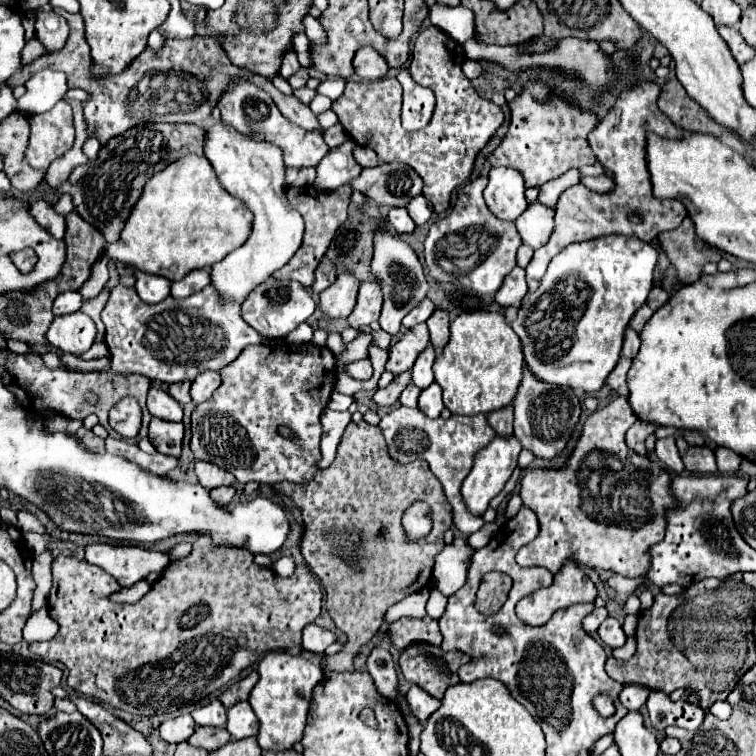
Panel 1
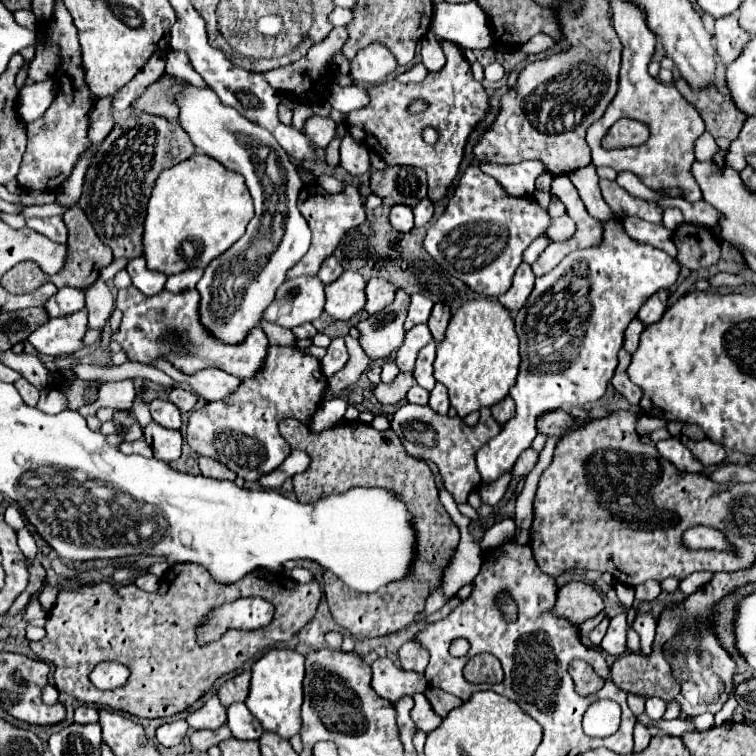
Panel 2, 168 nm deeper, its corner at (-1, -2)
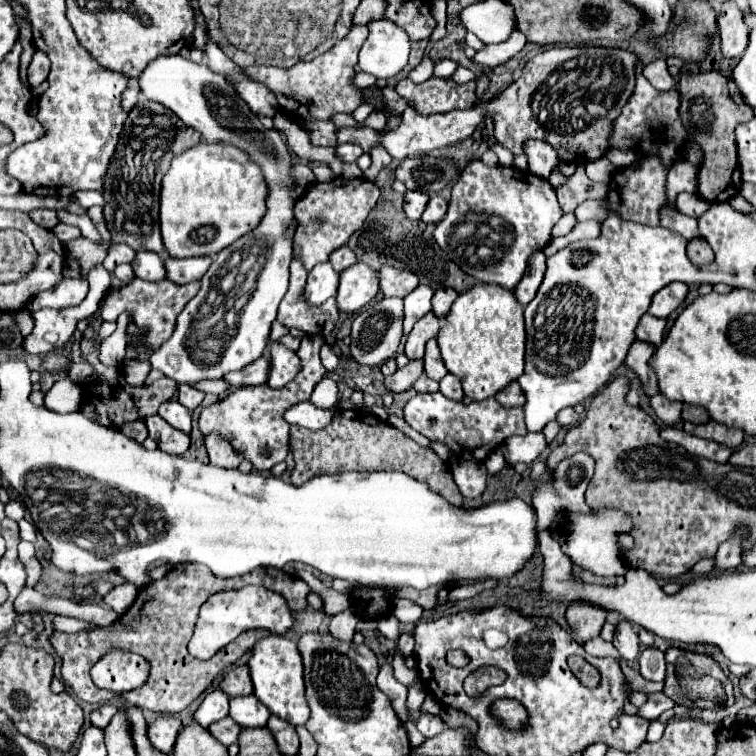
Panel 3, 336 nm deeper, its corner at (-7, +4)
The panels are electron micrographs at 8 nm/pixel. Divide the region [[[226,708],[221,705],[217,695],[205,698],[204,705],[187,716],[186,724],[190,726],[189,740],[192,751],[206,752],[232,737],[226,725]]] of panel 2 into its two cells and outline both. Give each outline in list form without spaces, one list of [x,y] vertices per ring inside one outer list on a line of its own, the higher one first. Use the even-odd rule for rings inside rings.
[[[217,695],[205,698],[204,705],[187,716],[186,724],[192,731],[211,729],[215,730],[226,725],[226,708],[221,705]]]
[[[227,725],[220,726],[215,730],[190,730],[189,733],[192,751],[198,752],[206,752],[209,748],[218,746],[219,743],[232,737],[231,730]]]

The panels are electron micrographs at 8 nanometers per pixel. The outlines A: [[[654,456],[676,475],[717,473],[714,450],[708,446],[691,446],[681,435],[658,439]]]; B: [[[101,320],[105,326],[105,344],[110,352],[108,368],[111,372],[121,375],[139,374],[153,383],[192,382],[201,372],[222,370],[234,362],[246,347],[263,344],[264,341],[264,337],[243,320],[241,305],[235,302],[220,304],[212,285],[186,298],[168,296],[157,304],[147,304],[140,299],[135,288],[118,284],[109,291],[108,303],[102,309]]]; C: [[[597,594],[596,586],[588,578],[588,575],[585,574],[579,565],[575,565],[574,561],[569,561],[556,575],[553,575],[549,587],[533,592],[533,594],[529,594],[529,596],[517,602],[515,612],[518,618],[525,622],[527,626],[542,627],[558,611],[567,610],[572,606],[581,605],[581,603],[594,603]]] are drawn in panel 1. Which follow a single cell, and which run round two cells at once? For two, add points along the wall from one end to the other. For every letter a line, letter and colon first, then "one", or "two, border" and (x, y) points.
A: two, border (676, 436), (674, 441), (686, 472)
B: one
C: one

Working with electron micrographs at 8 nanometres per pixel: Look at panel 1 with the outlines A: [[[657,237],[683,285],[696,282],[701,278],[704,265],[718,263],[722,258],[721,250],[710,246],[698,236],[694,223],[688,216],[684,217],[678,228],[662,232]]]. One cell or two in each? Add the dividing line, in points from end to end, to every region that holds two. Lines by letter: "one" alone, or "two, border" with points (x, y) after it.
A: one

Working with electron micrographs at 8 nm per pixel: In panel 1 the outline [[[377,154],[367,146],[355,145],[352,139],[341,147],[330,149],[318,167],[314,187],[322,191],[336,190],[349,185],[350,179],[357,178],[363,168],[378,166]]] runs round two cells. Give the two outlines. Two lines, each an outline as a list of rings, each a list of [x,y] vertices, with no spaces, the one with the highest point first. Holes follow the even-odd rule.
[[[349,139],[341,147],[329,150],[318,167],[315,167],[317,175],[314,187],[322,191],[336,190],[340,186],[349,185],[350,179],[360,175],[363,169],[354,161],[354,145],[352,139]]]
[[[354,145],[352,155],[354,156],[354,161],[358,162],[362,169],[378,166],[379,160],[377,154],[372,150],[372,148]]]

